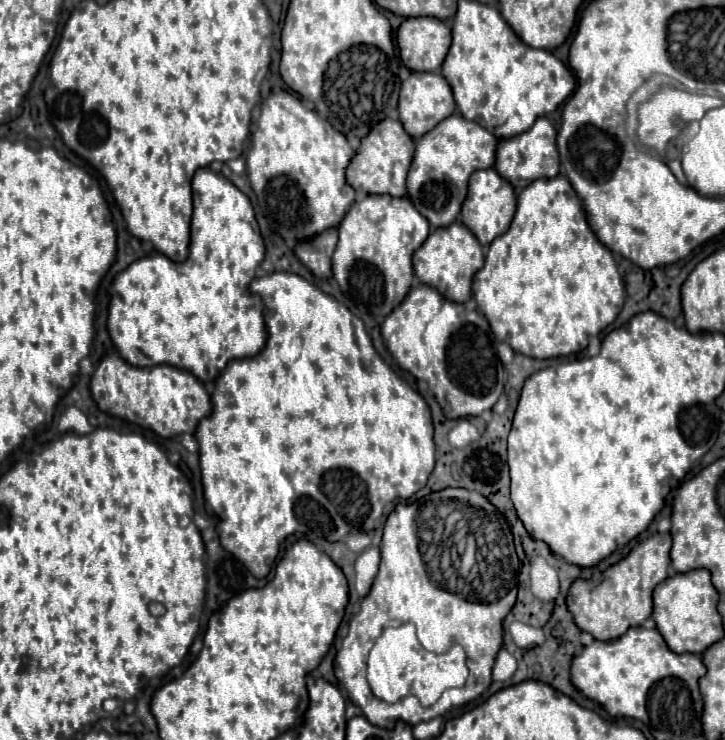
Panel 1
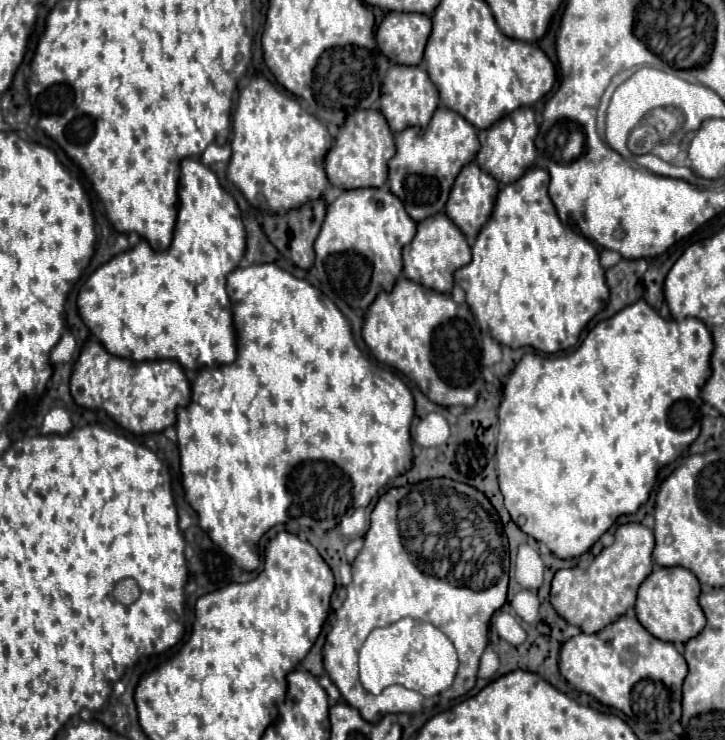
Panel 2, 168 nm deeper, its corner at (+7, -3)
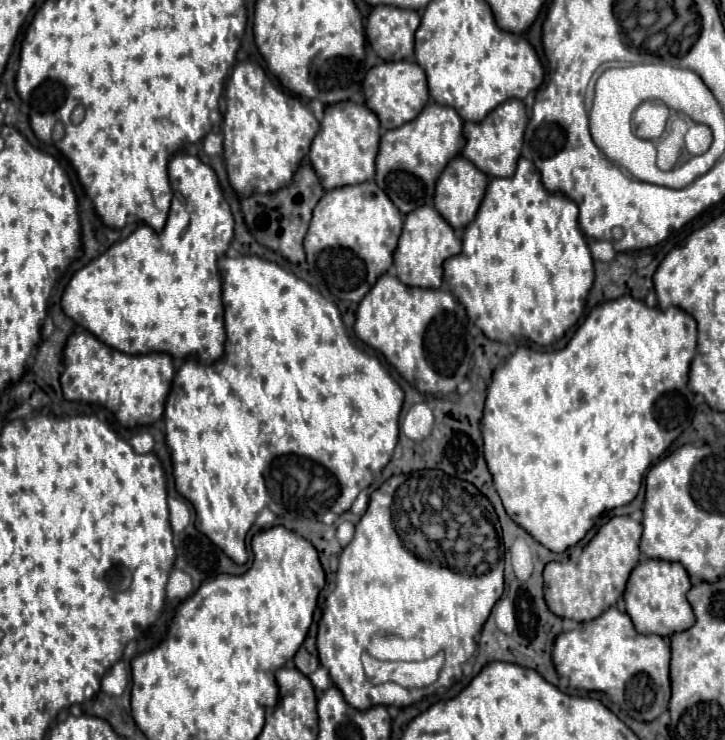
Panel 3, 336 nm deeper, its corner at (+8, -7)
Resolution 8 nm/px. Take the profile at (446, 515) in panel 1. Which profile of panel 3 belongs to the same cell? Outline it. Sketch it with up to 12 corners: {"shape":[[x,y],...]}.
{"shape":[[443,471],[371,493],[317,649],[357,711],[383,661],[449,689],[503,595],[493,505]]}

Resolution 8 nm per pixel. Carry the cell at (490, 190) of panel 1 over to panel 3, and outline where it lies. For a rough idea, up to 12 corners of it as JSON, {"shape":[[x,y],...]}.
{"shape":[[457,155],[441,173],[435,209],[453,229],[479,211],[487,175]]}

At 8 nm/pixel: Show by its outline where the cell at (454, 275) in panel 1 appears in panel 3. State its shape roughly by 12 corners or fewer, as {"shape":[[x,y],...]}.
{"shape":[[433,207],[405,217],[395,273],[439,289],[463,243]]}

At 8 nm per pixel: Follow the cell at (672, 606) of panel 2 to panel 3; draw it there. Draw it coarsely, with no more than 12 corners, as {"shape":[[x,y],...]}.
{"shape":[[639,563],[625,607],[641,635],[695,623],[681,563]]}

